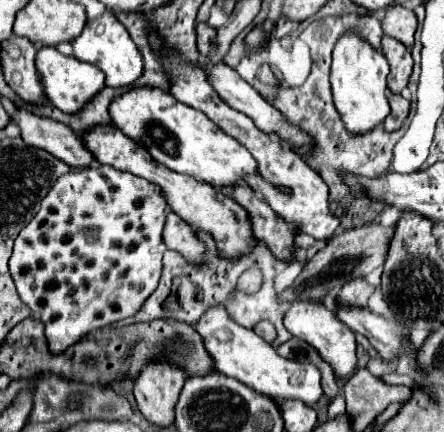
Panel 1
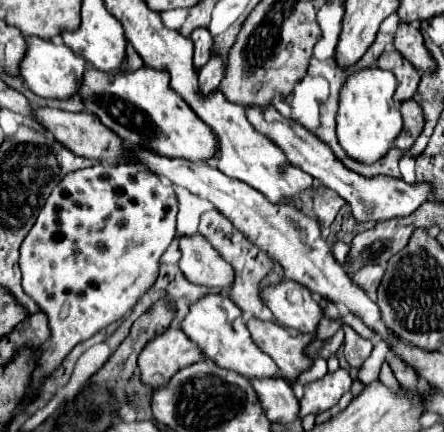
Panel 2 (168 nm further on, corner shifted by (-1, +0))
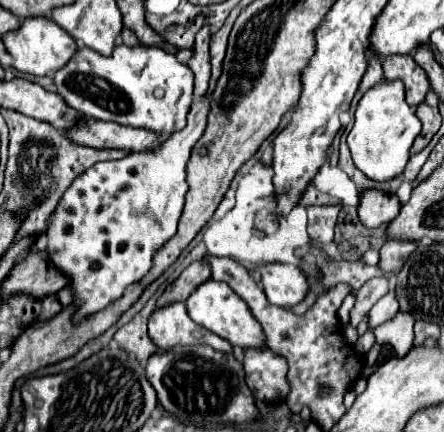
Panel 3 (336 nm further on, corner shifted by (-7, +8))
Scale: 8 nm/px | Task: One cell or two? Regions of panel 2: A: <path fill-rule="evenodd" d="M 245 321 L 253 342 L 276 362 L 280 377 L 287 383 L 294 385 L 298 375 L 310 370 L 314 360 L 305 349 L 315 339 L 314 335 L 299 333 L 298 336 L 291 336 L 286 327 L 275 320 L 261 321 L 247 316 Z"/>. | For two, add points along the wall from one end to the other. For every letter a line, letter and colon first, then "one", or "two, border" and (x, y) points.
A: one

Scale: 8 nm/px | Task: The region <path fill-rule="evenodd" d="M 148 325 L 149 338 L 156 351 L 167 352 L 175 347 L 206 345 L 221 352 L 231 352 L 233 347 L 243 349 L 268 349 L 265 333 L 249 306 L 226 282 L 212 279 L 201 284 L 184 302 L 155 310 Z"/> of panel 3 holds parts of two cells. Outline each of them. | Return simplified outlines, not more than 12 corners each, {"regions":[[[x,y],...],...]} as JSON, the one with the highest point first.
{"regions":[[[207,280],[184,304],[232,347],[268,349],[261,324],[226,282]],[[184,302],[155,310],[149,338],[159,352],[227,340],[193,322]]]}

